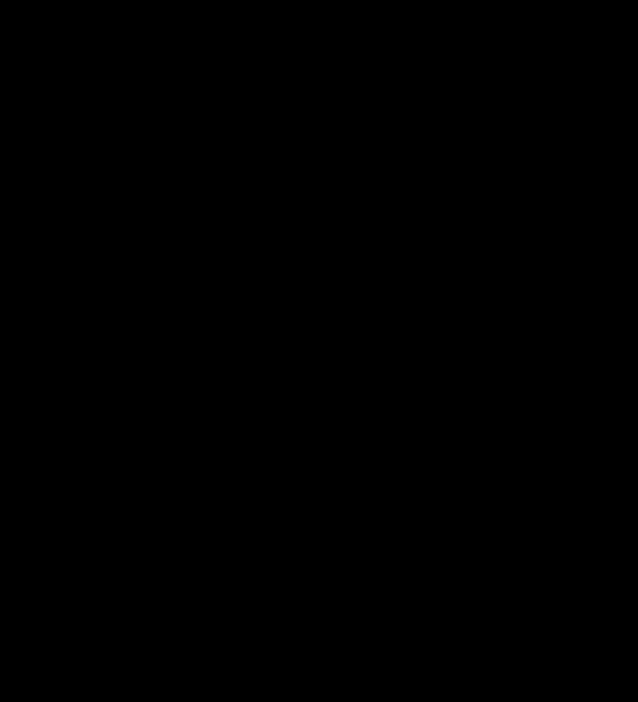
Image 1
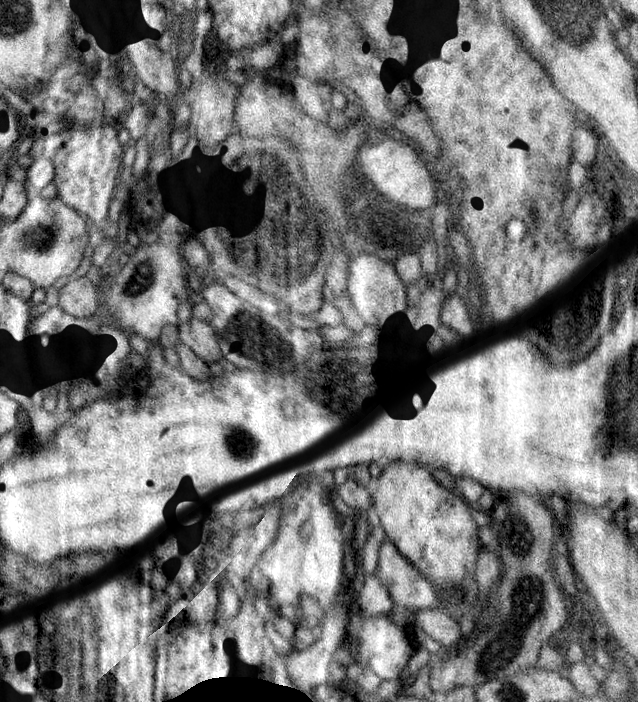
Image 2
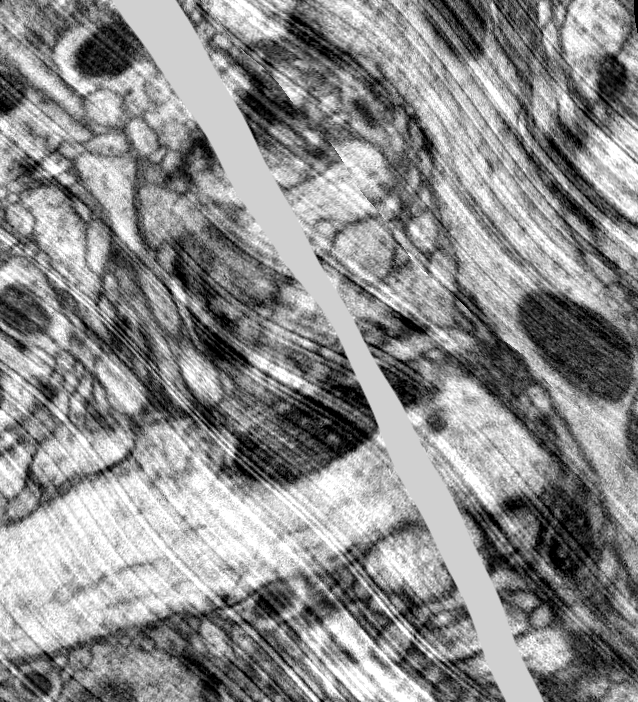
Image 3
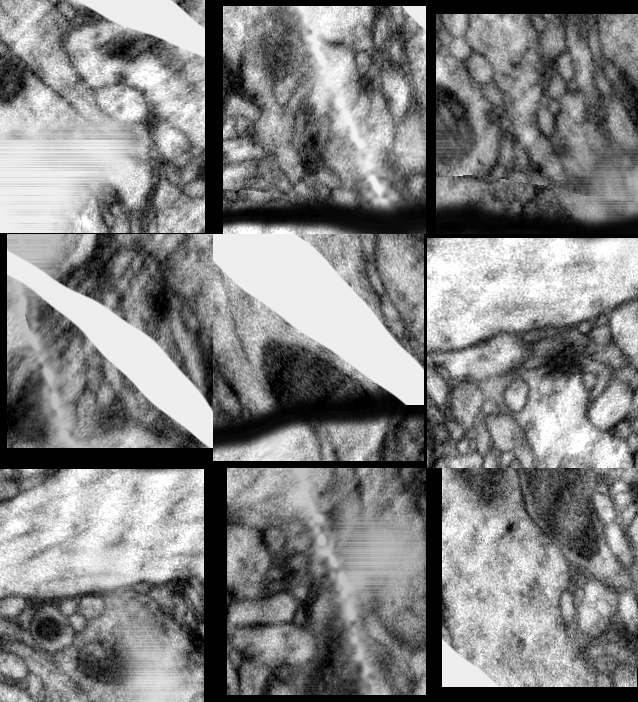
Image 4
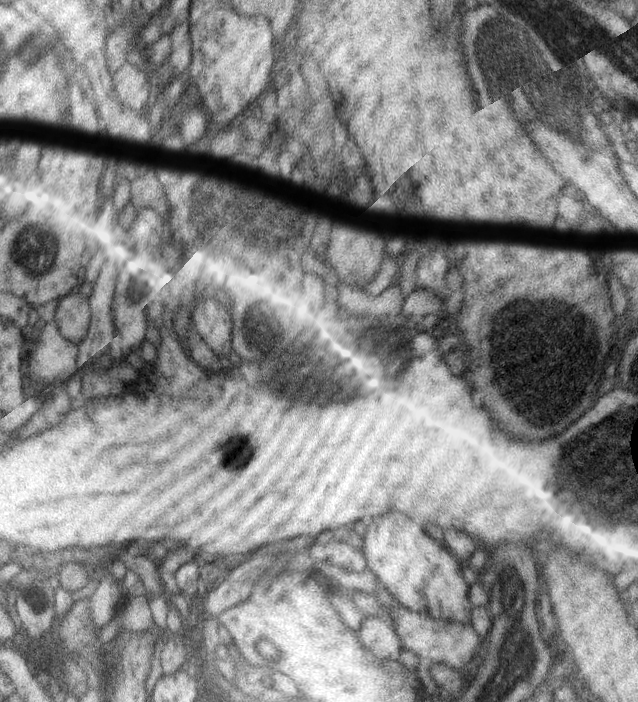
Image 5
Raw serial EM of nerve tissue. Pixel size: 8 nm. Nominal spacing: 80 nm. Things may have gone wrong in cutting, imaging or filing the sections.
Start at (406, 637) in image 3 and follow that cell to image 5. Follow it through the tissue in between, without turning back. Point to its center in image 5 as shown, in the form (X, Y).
(379, 637)

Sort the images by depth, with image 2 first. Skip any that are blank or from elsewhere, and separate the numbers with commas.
2, 5, 4, 3

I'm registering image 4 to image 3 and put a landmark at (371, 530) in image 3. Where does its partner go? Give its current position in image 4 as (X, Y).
(614, 283)

